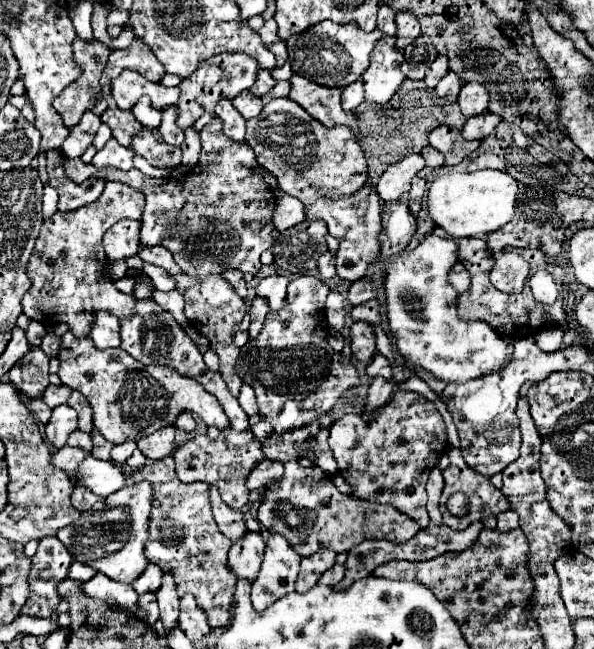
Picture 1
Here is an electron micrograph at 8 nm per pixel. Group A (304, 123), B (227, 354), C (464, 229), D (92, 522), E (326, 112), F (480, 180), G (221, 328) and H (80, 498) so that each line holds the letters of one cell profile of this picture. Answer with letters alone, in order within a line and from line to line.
A
B G
C F
D
E
H

